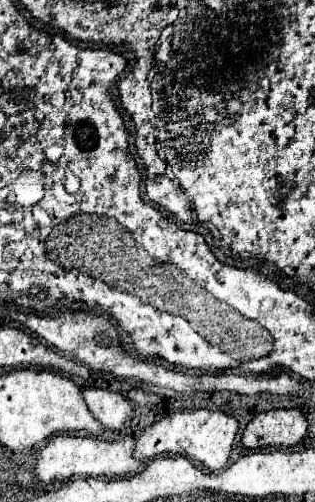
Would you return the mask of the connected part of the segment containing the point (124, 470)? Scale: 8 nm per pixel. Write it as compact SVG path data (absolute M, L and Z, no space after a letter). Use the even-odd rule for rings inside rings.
M125 434L121 440L97 440L95 436L55 436L47 442L47 446L41 450L35 478L39 482L51 484L51 482L65 482L73 476L127 476L137 472L137 468L143 464L141 460L133 458L135 450L135 438L133 434Z

